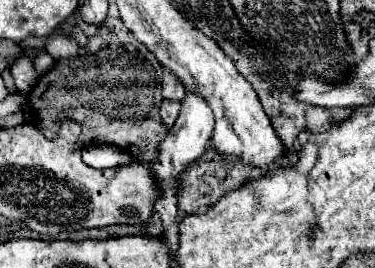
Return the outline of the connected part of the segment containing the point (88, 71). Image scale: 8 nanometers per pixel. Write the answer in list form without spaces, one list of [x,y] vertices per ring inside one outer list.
[[[116,21],[114,41],[110,41],[108,49],[102,49],[94,55],[88,53],[88,59],[72,59],[72,63],[64,63],[62,59],[48,71],[48,75],[44,73],[40,77],[38,85],[32,89],[32,95],[28,95],[32,111],[36,113],[36,127],[44,131],[48,139],[54,139],[58,135],[58,121],[62,117],[70,117],[82,125],[82,137],[78,139],[78,147],[108,143],[128,151],[140,161],[154,161],[158,155],[158,145],[168,135],[168,127],[160,121],[158,113],[162,103],[160,71],[162,65],[158,63],[158,59],[148,49],[144,49],[144,45],[136,41],[134,35],[128,33],[120,21]]]

